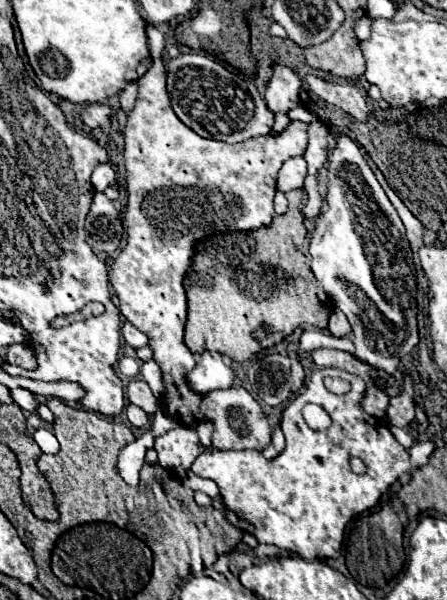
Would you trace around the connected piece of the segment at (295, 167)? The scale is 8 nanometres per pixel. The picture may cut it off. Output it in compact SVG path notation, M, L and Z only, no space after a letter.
M291 157L279 169L277 191L303 189L303 179L305 179L305 159L303 157Z

